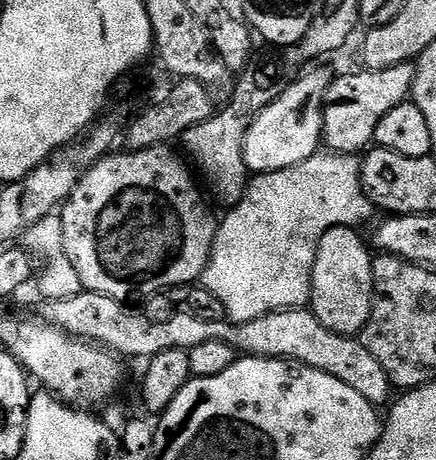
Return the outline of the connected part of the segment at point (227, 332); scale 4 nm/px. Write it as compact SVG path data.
M81 290L80 294L74 297L54 299L45 302L43 306L43 318L55 327L61 327L77 339L98 343L121 357L129 355L132 359L147 361L170 349L189 352L194 345L202 345L202 341L224 339L231 347L235 347L237 352L248 357L287 359L310 369L318 369L322 373L330 373L330 377L338 377L338 381L350 385L350 389L358 389L358 393L362 393L366 401L377 405L383 405L384 402L387 404L394 395L386 369L382 369L382 364L370 354L366 345L360 343L359 338L326 329L326 325L318 321L316 314L304 307L272 311L269 315L245 323L228 322L223 318L203 319L202 316L191 315L188 311L176 311L169 319L159 323L158 320L135 311L132 308L135 306L120 303L114 297L106 297L93 291Z

